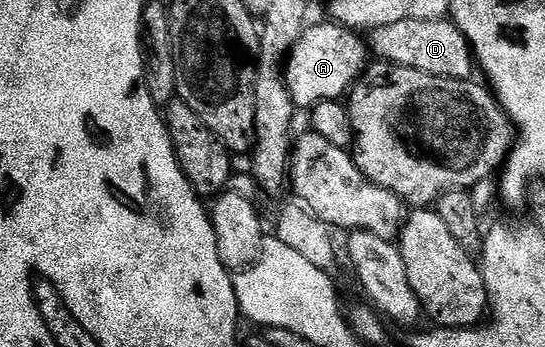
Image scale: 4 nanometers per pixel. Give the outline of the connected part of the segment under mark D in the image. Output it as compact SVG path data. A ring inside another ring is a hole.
M450 18L406 19L393 21L393 25L370 28L369 51L376 60L405 65L409 69L421 69L421 73L433 73L433 77L471 79L477 60L471 42L461 33Z

